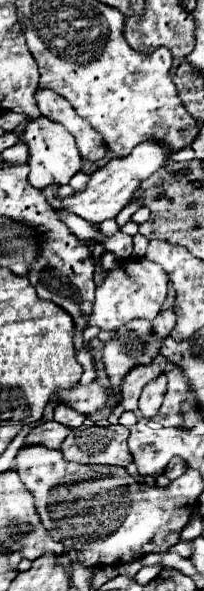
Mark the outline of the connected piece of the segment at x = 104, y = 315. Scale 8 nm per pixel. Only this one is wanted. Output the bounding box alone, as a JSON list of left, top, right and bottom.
[88,258,168,330]

